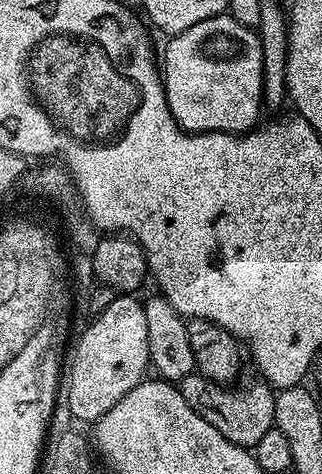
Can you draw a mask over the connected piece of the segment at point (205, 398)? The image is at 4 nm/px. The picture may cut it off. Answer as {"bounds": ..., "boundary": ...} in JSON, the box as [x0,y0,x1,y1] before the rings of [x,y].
{"bounds":[181,374,275,450],"boundary":[[[192,374],[181,382],[181,391],[185,402],[189,402],[189,406],[193,406],[193,410],[201,414],[201,418],[205,418],[209,426],[229,438],[229,442],[251,450],[264,437],[266,431],[275,427],[275,392],[270,384],[258,383],[251,384],[248,388],[235,388],[239,386],[228,386],[207,376]]]}

